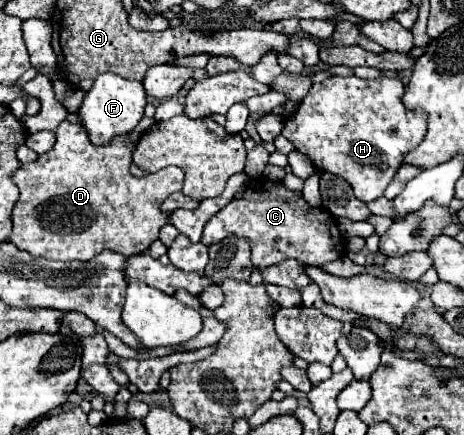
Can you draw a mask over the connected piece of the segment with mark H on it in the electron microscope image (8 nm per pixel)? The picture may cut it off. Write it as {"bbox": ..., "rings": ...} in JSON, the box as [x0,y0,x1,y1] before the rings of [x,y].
{"bbox":[283,77,427,203],"rings":[[[331,77],[323,83],[315,83],[301,105],[285,119],[283,137],[287,137],[297,151],[307,155],[319,171],[329,171],[343,177],[355,191],[355,197],[369,203],[383,195],[403,157],[415,149],[427,133],[427,115],[423,111],[411,111],[403,107],[405,85],[397,77],[359,79],[359,77]]]}

